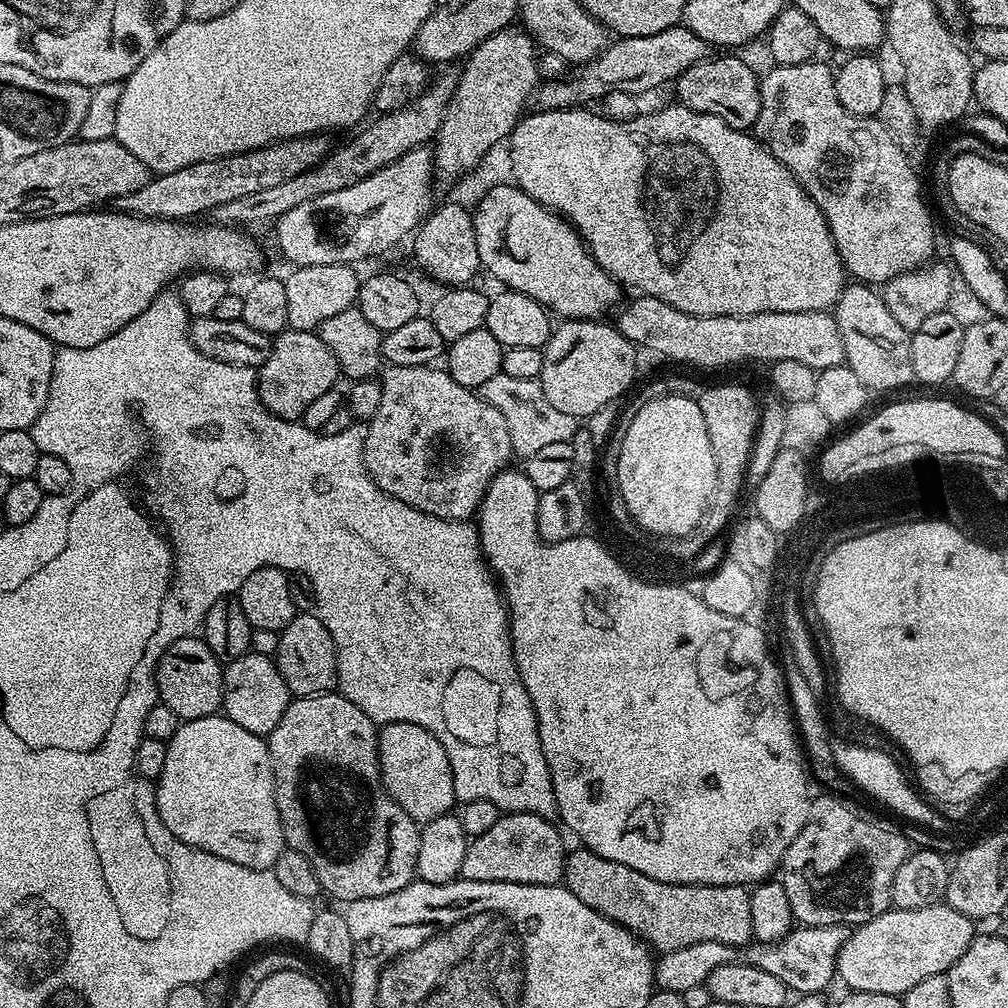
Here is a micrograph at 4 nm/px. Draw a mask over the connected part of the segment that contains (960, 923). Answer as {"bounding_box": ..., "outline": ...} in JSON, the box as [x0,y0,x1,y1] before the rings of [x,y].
{"bounding_box":[836,902,974,997],"outline":[[[947,902],[931,904],[925,908],[897,908],[876,916],[870,922],[859,925],[849,935],[847,942],[836,959],[836,975],[842,981],[845,989],[854,992],[873,992],[874,994],[890,994],[903,997],[910,986],[922,982],[922,978],[930,978],[934,974],[945,974],[949,968],[962,958],[962,954],[974,939],[973,921],[968,917],[958,914]]]}

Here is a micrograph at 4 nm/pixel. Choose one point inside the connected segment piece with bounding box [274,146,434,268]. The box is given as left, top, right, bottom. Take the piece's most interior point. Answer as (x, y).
(369, 218)

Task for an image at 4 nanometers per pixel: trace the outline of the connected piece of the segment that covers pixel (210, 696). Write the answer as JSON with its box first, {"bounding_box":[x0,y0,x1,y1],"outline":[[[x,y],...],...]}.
{"bounding_box":[156,635,224,722],"outline":[[[199,635],[178,638],[156,664],[156,691],[159,703],[170,706],[181,722],[215,716],[224,703],[224,668],[222,661]]]}

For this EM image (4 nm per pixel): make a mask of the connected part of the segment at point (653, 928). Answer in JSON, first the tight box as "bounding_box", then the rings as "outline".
{"bounding_box":[563,846,752,954],"outline":[[[576,846],[564,858],[563,887],[590,906],[590,910],[598,910],[606,918],[618,922],[623,928],[639,936],[649,949],[663,954],[682,950],[686,946],[694,946],[694,942],[722,942],[727,948],[743,949],[752,940],[752,922],[750,916],[751,891],[745,885],[710,886],[709,884],[667,884],[654,878],[646,878],[646,874],[638,874],[638,870],[630,870],[630,866],[622,866],[622,862],[610,862],[610,858],[602,858],[590,849]]]}

